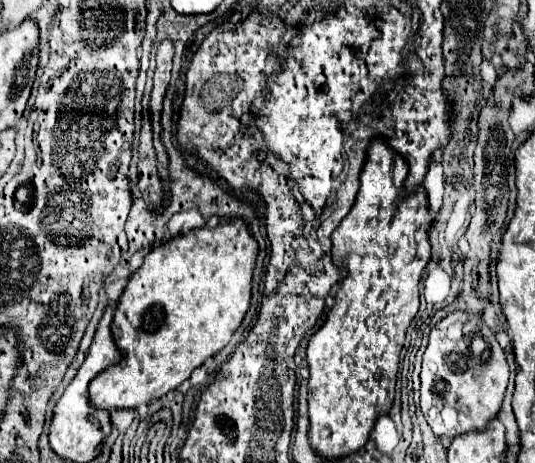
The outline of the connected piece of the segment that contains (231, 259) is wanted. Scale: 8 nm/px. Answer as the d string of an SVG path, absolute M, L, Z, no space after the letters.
M243 218L217 224L215 228L205 224L197 232L185 232L185 236L173 236L173 240L153 246L119 298L111 330L123 358L121 364L103 370L89 384L93 406L105 410L137 408L153 398L161 398L185 382L209 356L225 348L251 304L251 278L257 252L259 244Z

